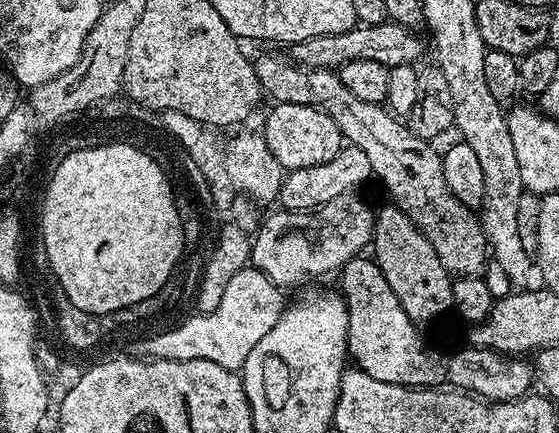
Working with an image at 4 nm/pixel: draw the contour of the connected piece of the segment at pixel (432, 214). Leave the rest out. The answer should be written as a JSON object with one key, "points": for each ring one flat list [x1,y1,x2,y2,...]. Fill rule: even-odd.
{"points":[[260,54,251,63,250,69,256,73,256,79,261,91,273,99,273,103,302,104,314,106,323,110,334,120,334,124,340,129,341,139,347,145,358,148,370,160,370,168,375,181,380,181,388,189,391,205,404,213,416,227,423,232,426,240,438,254,438,260,444,265,445,270,452,276,476,276,483,271,486,265,488,244,484,241,484,228,478,217,477,211,471,206,462,204,450,192,446,184,446,176,442,172,443,157,431,150,425,139,414,136,403,121,397,120,383,105,375,106,366,104,364,100,358,100,356,96,350,96,350,92,342,84,339,73,331,70,306,70,302,66,291,61,279,58,276,54]]}

